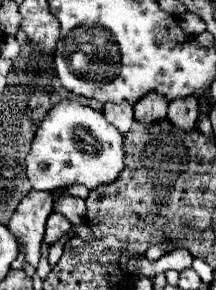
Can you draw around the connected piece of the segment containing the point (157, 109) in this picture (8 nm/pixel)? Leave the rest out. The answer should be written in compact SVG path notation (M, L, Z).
M149 92L135 104L135 120L151 124L167 114L167 100L159 92Z

